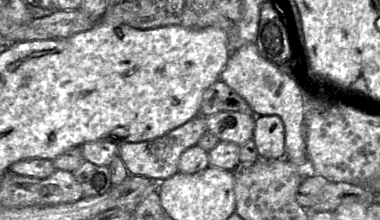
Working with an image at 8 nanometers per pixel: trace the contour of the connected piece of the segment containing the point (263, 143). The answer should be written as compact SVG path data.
M256 116L252 139L260 158L282 159L285 157L285 128L280 117Z

